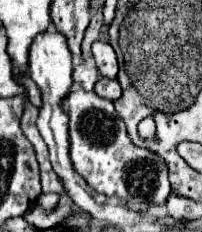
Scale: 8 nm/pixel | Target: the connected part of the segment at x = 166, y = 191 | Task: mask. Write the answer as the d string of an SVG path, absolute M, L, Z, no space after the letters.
M76 87L66 97L64 109L70 115L70 157L74 169L92 189L106 197L122 197L136 211L146 211L150 205L166 203L170 195L170 181L164 159L144 147L132 145L112 101L98 97L94 91Z

